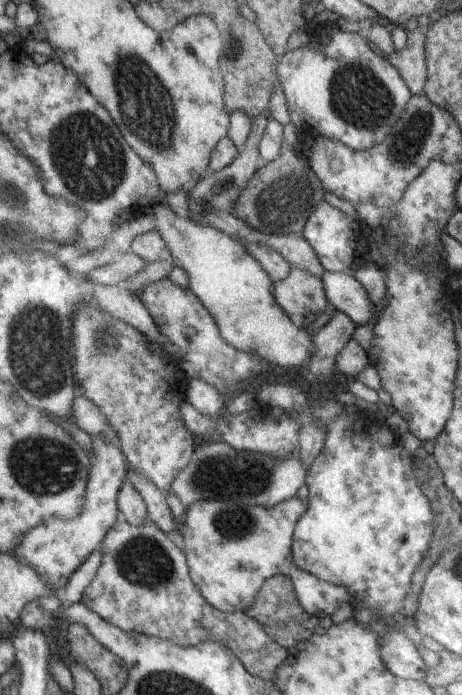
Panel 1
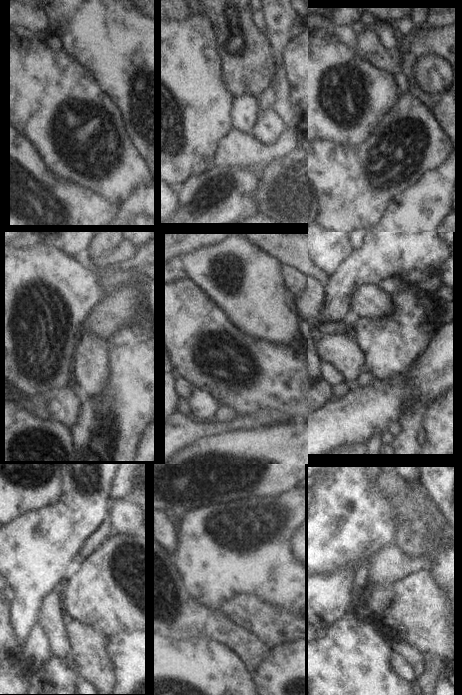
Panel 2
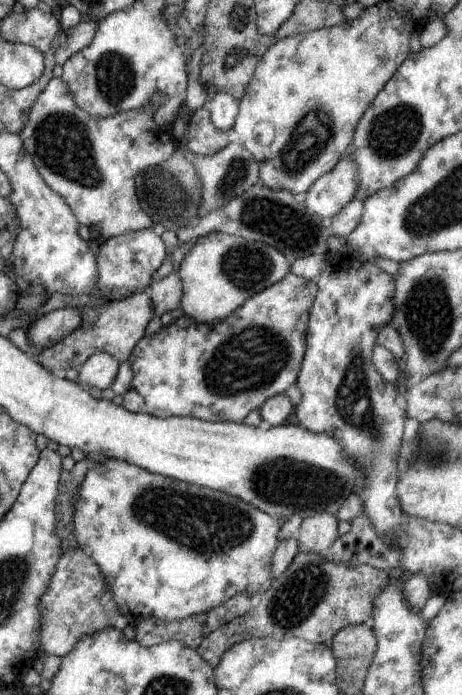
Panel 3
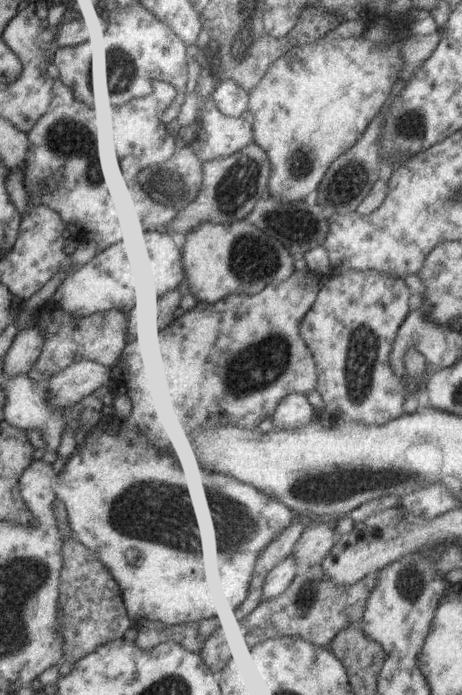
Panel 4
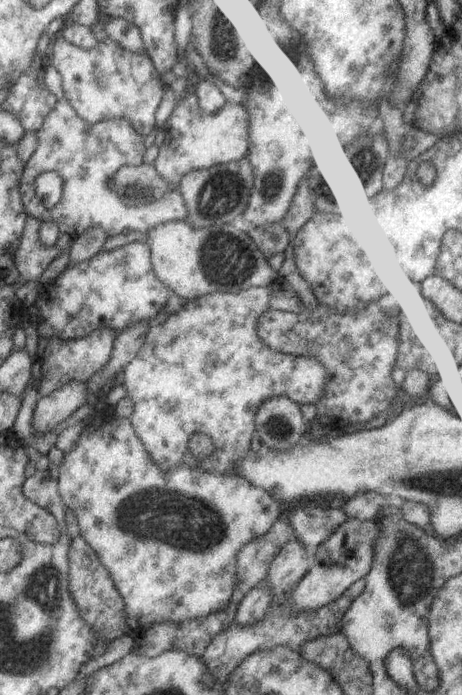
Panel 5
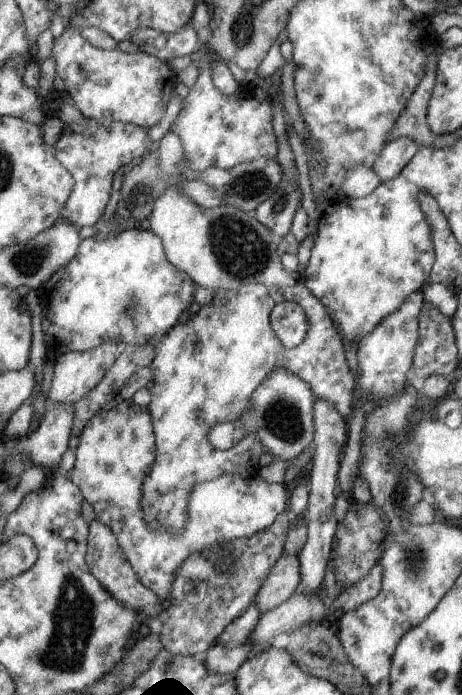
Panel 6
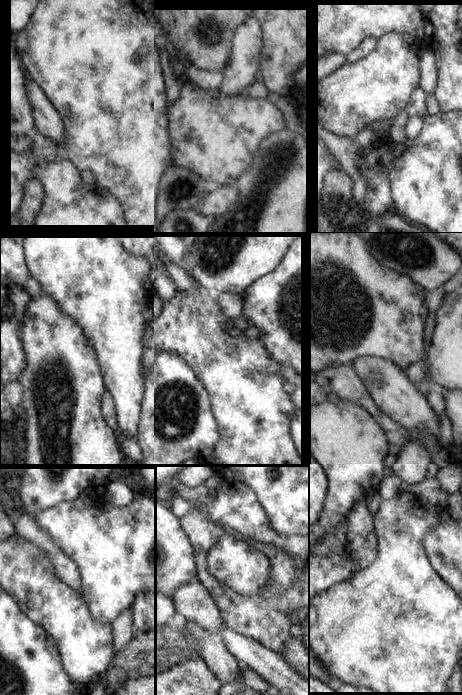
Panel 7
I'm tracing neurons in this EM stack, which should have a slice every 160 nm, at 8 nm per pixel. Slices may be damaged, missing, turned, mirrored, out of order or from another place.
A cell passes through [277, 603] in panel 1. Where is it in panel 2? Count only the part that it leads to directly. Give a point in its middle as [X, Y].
[272, 626]

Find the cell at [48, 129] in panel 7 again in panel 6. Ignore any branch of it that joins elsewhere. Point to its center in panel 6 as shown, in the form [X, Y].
[398, 153]

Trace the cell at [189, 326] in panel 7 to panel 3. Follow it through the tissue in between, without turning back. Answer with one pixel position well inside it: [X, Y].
[220, 372]

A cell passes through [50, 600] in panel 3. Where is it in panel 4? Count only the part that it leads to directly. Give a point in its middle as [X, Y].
[91, 610]

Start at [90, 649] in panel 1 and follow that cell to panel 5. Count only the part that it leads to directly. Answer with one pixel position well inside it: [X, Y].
[354, 674]

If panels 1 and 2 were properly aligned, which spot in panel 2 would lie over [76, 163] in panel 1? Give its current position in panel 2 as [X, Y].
[86, 156]

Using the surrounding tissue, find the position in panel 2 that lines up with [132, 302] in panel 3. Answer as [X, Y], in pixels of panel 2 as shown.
[320, 292]

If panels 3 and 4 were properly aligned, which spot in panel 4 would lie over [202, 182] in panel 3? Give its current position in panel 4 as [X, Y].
[211, 180]

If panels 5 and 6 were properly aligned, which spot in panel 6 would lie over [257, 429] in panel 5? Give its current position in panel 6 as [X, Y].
[264, 425]

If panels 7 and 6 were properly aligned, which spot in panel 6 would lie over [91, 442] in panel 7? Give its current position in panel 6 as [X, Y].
[371, 436]

